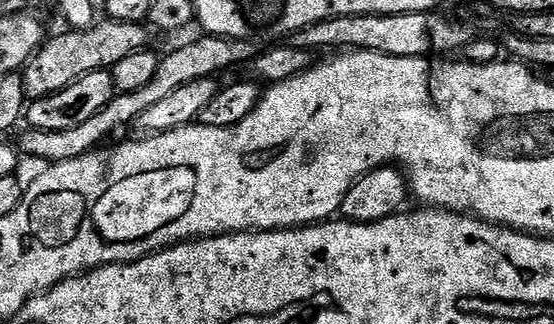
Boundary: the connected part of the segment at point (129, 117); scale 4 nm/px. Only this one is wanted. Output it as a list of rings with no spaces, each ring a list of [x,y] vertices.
[[[204,34],[202,38],[169,52],[167,56],[164,54],[157,65],[157,73],[153,73],[153,79],[147,85],[136,91],[116,93],[109,101],[109,105],[105,105],[105,109],[100,109],[98,113],[93,113],[89,121],[81,121],[81,125],[73,125],[73,129],[64,131],[24,130],[24,135],[20,137],[19,143],[17,142],[18,150],[24,156],[32,155],[35,159],[47,159],[48,164],[87,155],[100,145],[106,144],[108,142],[106,139],[114,131],[119,131],[130,123],[134,124],[141,117],[141,113],[145,113],[145,109],[157,105],[157,101],[169,97],[169,93],[181,89],[181,85],[189,85],[189,81],[218,76],[220,74],[218,71],[225,71],[237,63],[248,64],[257,54],[256,44],[249,39],[226,39],[220,35],[209,34]]]

